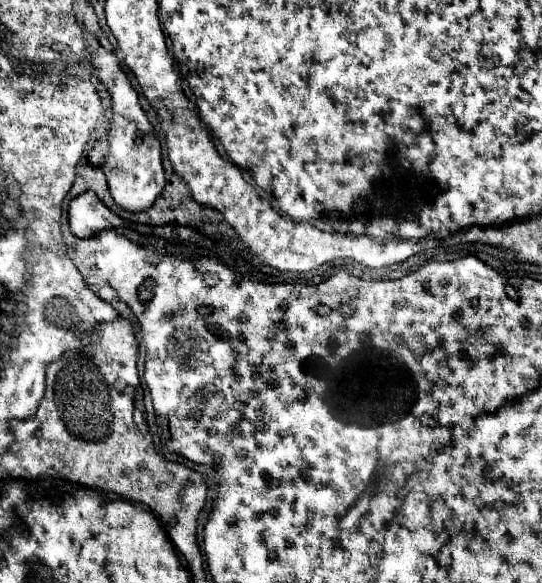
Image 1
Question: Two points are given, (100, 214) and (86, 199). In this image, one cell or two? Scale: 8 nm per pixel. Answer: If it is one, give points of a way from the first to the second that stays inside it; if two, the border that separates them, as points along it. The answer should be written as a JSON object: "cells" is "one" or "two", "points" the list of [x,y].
{"cells":"one","points":[[89,215]]}

